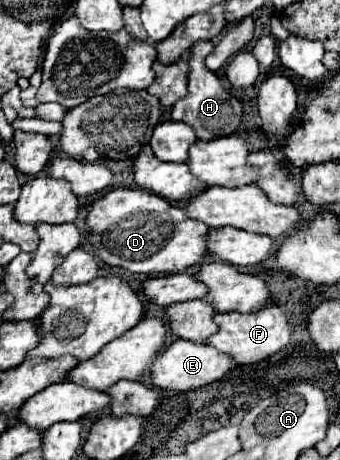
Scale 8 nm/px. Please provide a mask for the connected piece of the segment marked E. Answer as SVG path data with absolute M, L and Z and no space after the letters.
M174 340L168 348L160 352L152 366L152 382L158 388L174 390L174 392L188 392L188 390L198 390L202 386L208 386L220 378L226 376L234 366L234 358L228 354L218 352L214 346L206 342L190 342L190 340Z

